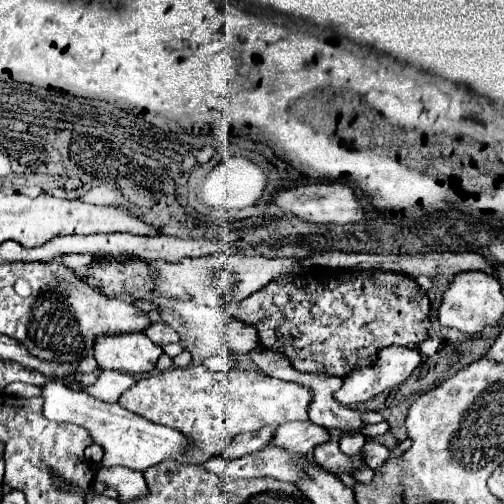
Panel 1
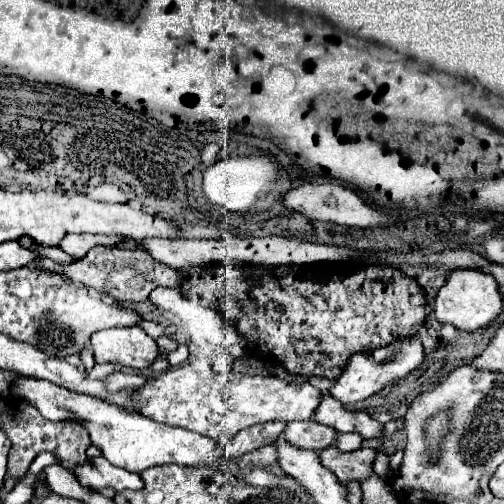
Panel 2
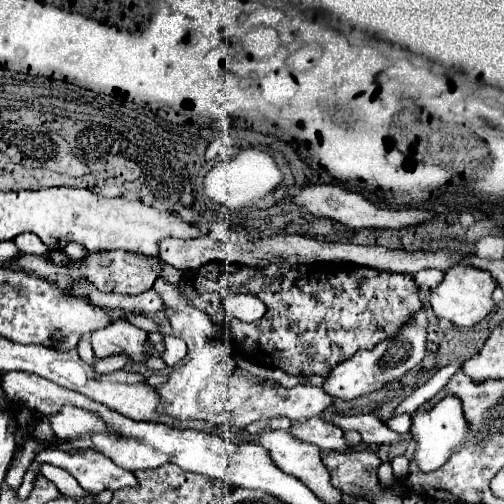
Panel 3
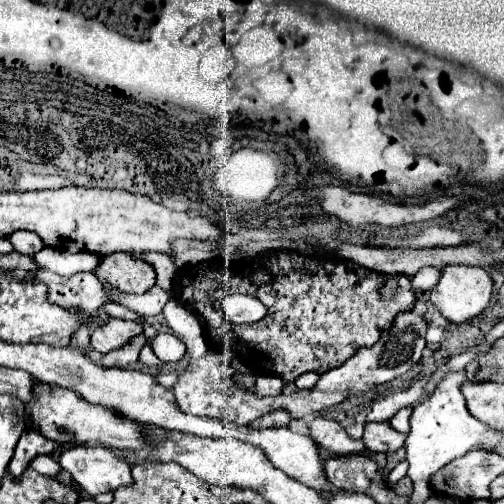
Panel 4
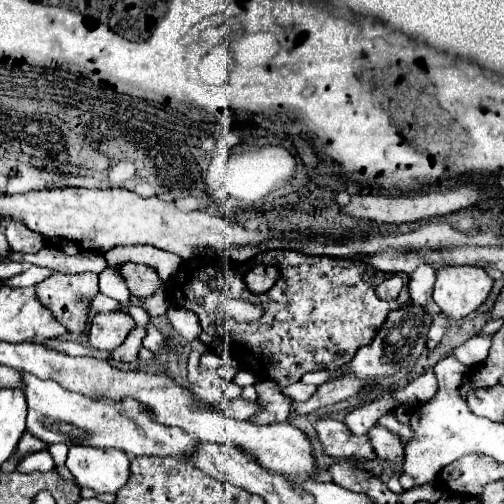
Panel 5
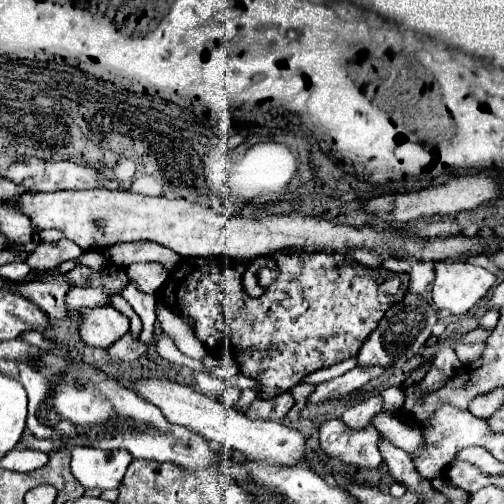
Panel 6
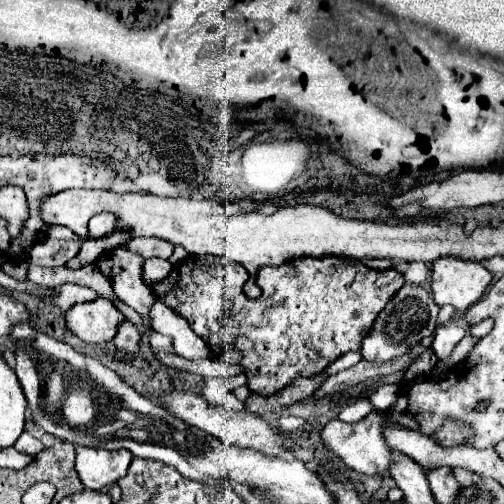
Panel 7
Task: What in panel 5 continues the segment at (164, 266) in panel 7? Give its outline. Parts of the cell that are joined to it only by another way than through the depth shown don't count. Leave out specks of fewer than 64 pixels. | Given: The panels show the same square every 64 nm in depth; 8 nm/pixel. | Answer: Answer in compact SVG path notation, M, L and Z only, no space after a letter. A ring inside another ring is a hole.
M128 262L120 268L120 274L126 278L130 292L134 296L140 296L140 298L152 296L152 292L156 292L162 286L158 272L152 266L146 266L146 264Z

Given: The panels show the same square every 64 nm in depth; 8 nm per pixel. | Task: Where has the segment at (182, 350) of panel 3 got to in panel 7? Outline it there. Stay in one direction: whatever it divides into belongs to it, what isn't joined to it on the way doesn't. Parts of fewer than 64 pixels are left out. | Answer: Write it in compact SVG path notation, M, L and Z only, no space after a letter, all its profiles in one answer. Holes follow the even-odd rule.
M126 246L106 250L96 260L98 270L110 280L114 294L132 306L144 320L148 320L148 308L156 300L152 290L142 282L144 258Z

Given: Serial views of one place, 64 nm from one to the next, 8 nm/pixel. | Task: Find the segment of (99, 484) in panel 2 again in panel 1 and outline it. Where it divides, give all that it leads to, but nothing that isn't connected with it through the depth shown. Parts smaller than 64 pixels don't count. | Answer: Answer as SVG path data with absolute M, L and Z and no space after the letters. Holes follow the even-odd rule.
M98 464L96 474L94 474L94 484L106 484L114 490L118 490L118 500L120 502L128 502L134 498L140 498L148 492L146 488L146 480L142 476L142 472L136 470L128 470L128 468L120 468L120 466L112 466L112 468L104 468L102 464Z

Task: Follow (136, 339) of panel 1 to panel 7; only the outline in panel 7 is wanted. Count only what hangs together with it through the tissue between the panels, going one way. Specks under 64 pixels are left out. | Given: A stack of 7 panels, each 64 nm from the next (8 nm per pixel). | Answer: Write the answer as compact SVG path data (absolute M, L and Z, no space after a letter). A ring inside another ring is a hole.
M108 298L74 304L66 312L66 328L88 344L104 344L114 338L116 326L124 316Z

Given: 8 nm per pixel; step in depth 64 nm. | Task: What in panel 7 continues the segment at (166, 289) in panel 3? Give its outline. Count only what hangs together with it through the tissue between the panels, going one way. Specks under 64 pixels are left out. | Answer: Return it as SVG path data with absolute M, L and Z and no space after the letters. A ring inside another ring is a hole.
M132 238L126 246L130 246L132 252L144 254L144 258L148 258L148 256L170 258L174 252L174 246L170 242L158 240L158 238Z

